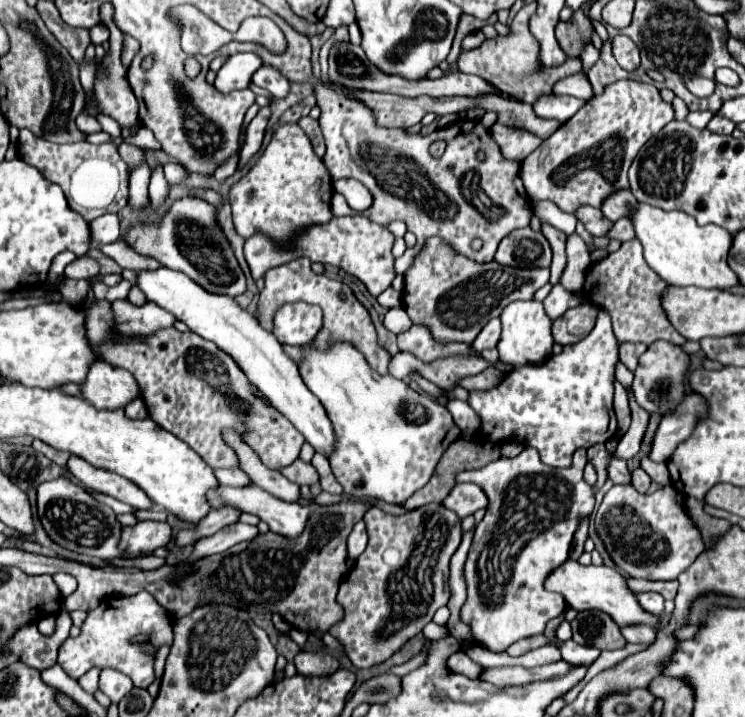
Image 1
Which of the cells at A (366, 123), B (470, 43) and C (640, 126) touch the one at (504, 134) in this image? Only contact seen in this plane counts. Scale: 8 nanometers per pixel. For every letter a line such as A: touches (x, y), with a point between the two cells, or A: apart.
A: touches (500, 150)
B: apart
C: touches (531, 151)

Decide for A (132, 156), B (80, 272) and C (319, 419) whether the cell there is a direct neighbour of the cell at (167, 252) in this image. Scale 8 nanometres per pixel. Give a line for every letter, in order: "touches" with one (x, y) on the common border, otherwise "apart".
A: apart
B: apart
C: touches (197, 282)

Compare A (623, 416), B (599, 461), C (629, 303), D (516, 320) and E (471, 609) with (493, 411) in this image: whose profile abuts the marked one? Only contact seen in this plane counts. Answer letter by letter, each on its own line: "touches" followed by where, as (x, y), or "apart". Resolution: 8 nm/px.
A: touches (613, 408)
B: touches (595, 445)
C: touches (611, 324)
D: touches (532, 363)
E: touches (554, 466)

